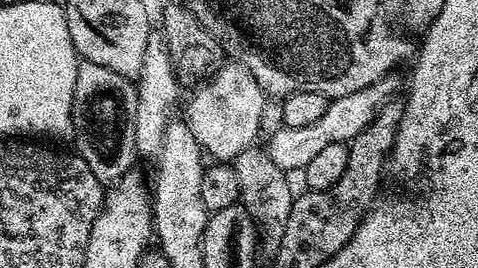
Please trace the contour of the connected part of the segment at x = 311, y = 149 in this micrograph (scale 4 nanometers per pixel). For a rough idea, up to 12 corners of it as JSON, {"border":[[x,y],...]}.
{"border":[[395,76],[328,101],[305,128],[265,146],[273,164],[303,167],[328,144],[350,143],[396,97]]}

